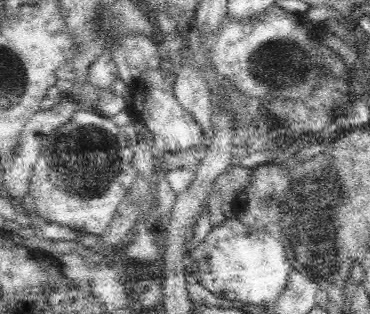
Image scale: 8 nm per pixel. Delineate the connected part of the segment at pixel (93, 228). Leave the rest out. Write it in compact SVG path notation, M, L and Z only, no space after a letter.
M78 110L71 119L68 120L64 125L61 125L58 129L55 129L53 132L50 132L48 135L44 136L40 145L39 145L39 157L33 165L33 174L29 178L29 190L27 195L27 207L40 215L42 219L45 219L47 222L56 223L60 226L66 226L70 229L76 230L81 234L85 235L98 235L101 236L104 234L113 221L113 218L116 216L116 213L119 209L120 202L126 197L130 192L136 177L138 177L138 172L132 163L132 158L134 157L134 148L128 143L126 138L128 135L124 130L124 126L116 125L111 118L102 116L100 113L90 111L90 110Z

